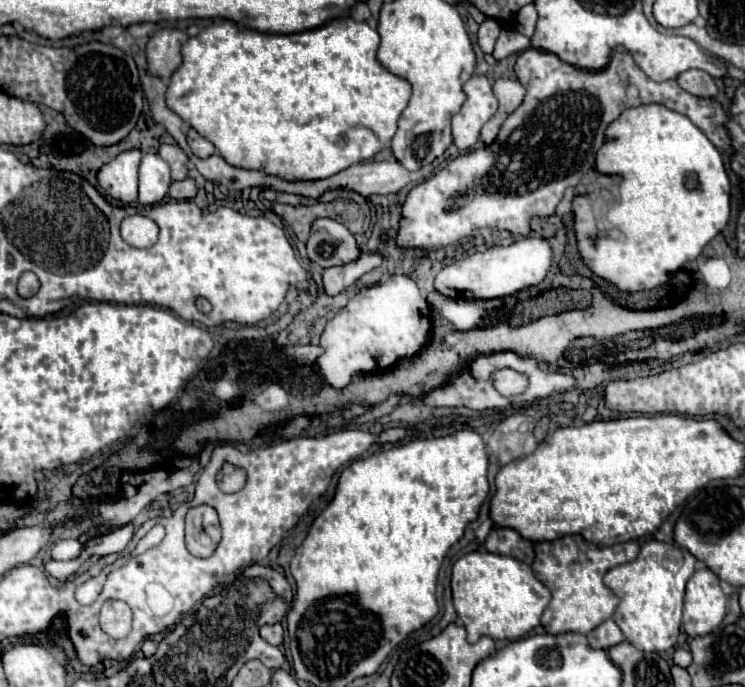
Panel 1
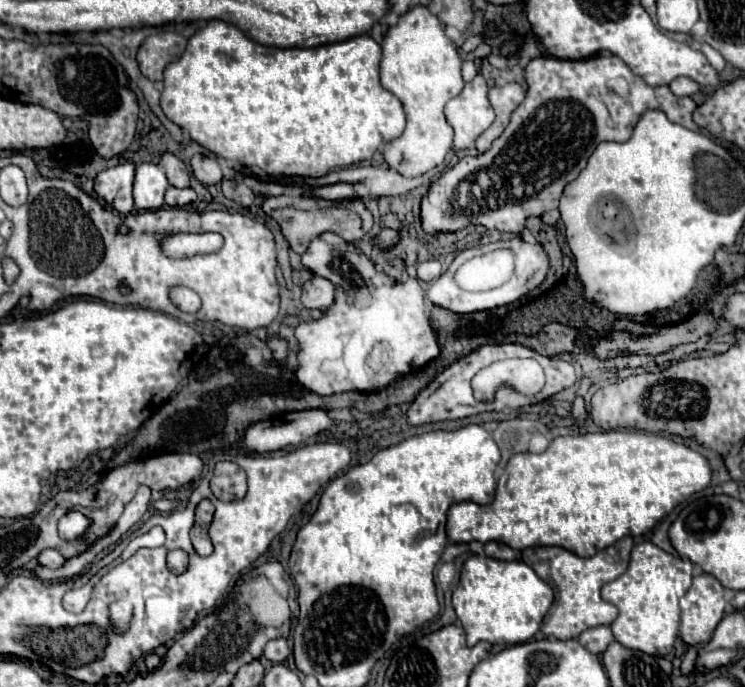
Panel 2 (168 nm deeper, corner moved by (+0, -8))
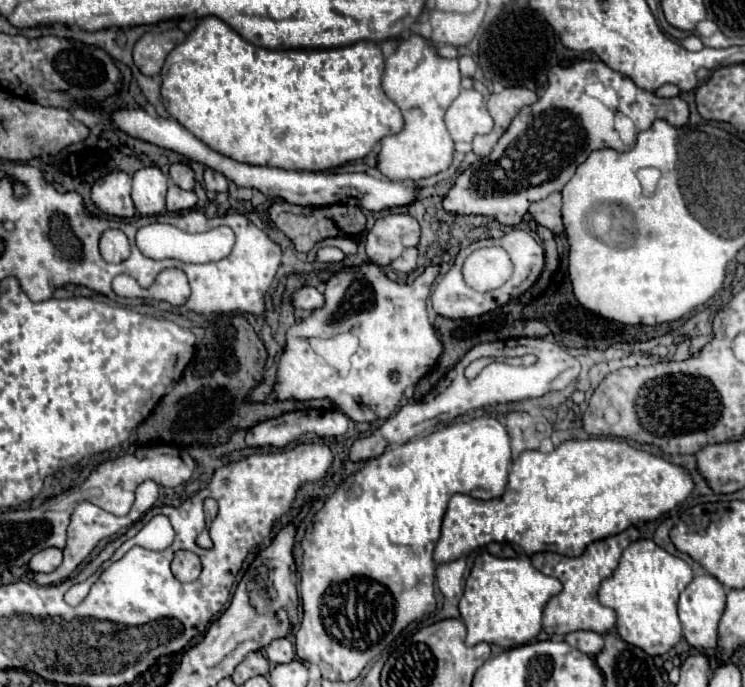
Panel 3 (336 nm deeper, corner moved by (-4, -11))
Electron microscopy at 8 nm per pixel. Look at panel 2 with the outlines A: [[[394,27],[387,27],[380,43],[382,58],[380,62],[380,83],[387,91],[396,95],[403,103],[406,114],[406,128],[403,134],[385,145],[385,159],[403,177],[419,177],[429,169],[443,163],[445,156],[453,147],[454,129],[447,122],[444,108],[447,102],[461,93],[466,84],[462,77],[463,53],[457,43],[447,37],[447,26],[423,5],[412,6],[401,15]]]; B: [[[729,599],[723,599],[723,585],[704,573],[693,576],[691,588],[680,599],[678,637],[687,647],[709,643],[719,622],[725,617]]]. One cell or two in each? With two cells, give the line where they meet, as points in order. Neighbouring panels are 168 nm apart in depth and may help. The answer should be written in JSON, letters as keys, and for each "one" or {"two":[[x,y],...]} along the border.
{"A":"one","B":"one"}

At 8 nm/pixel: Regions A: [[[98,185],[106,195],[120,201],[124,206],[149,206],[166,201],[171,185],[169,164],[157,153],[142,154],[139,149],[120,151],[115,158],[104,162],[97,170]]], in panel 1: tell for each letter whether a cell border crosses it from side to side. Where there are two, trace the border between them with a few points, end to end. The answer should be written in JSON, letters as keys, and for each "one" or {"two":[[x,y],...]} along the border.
{"A":{"two":[[142,154],[137,169],[137,203]]}}

